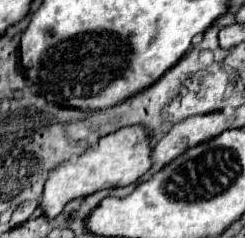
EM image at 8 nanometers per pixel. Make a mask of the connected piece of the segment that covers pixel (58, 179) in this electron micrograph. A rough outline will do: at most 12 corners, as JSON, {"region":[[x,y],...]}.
{"region":[[144,125],[58,165],[40,209],[136,183],[152,165]]}

